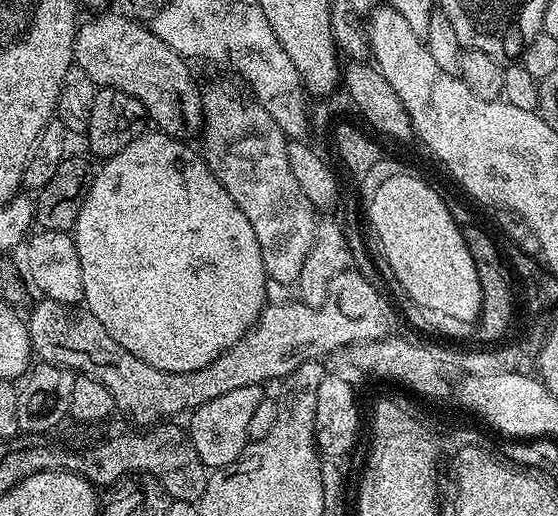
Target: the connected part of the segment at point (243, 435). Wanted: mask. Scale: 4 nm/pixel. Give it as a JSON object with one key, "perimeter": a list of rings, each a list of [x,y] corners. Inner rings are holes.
{"perimeter":[[[260,386],[234,388],[234,392],[226,392],[226,396],[217,396],[206,404],[197,406],[191,411],[189,422],[186,422],[188,437],[192,439],[194,448],[204,465],[209,468],[230,464],[244,451],[250,439],[248,429],[254,411],[266,394]]]}

